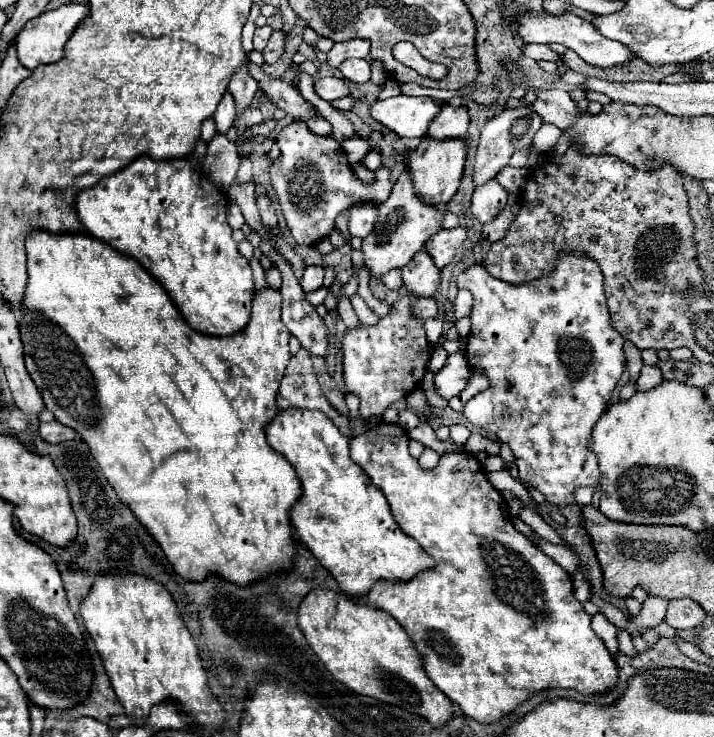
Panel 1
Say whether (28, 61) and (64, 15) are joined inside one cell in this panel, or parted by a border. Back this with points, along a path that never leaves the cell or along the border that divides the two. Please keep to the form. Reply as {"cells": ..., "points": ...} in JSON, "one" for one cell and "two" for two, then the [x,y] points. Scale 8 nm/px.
{"cells":"one","points":[[25,58],[40,26]]}

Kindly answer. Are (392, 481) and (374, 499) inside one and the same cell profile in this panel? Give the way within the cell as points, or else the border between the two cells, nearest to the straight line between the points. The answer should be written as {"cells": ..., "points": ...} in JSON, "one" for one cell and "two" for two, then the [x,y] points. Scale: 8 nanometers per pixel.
{"cells":"two","points":[[350,439],[351,460],[361,466],[364,473],[385,493],[395,522],[397,522],[407,536],[414,538],[430,557]]}

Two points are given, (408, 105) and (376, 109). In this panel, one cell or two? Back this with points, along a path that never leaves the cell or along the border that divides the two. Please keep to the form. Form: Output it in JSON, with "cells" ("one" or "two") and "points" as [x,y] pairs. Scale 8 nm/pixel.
{"cells":"one","points":[[393,112]]}

